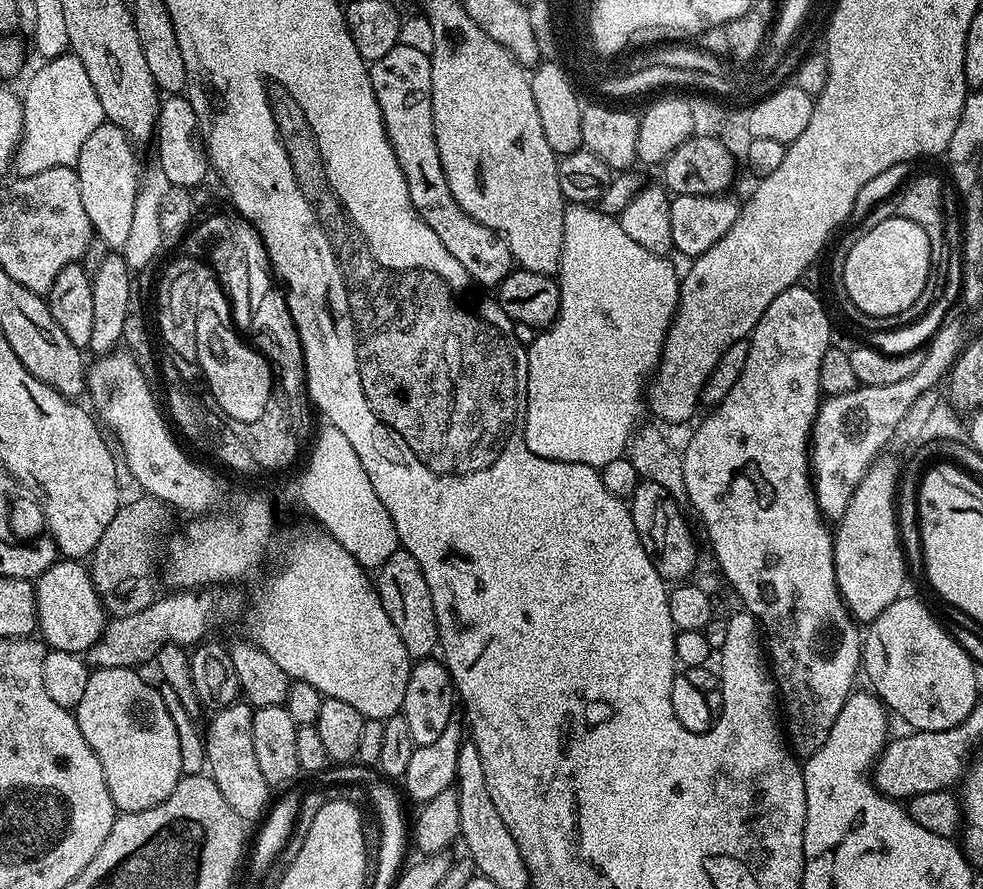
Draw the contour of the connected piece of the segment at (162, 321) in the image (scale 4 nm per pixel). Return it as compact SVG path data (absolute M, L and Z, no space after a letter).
M187 254L181 255L181 260L176 260L172 265L169 266L168 269L165 270L164 273L160 276L160 289L156 292L156 324L160 327L160 336L162 339L168 343L167 351L171 353L171 355L181 359L181 360L191 360L195 361L196 359L196 315L200 313L200 309L206 308L209 306L220 306L225 303L226 297L224 295L224 289L220 287L219 280L216 279L216 273L212 271L211 268L208 267L205 261L194 257L189 256Z

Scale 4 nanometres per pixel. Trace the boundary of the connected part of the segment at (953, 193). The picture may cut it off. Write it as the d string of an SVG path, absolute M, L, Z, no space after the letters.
M946 177L941 179L942 186L942 200L943 210L946 214L945 225L948 230L947 241L950 243L949 258L947 262L947 276L944 279L943 290L940 292L939 297L928 308L926 314L920 316L918 319L906 324L900 328L895 328L892 331L880 331L873 332L869 335L868 342L873 348L878 349L880 352L884 352L891 356L896 356L898 353L910 353L919 351L922 347L925 347L928 341L931 340L933 334L941 327L947 316L951 313L950 308L959 301L962 290L963 280L963 215L962 208L962 196L958 194L958 188L955 182Z

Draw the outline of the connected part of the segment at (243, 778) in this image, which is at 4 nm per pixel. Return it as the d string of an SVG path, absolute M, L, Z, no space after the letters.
M247 702L231 704L211 717L208 732L203 733L207 775L211 776L214 786L218 786L222 798L226 798L230 810L234 810L234 814L245 822L259 821L270 807L270 789L254 754L253 711L252 705Z

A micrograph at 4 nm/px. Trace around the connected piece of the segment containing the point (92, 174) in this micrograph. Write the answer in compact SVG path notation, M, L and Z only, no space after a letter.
M105 123L102 126L98 126L98 130L94 130L94 134L90 134L90 138L86 138L86 143L82 145L82 154L78 154L78 162L74 165L76 173L78 174L78 190L82 190L82 206L86 209L86 218L90 218L92 223L92 231L104 244L109 244L109 249L120 250L123 249L126 237L130 234L130 226L134 222L134 202L136 201L137 191L140 187L140 172L136 170L136 152L133 141L129 140L128 135L124 133L118 126Z

